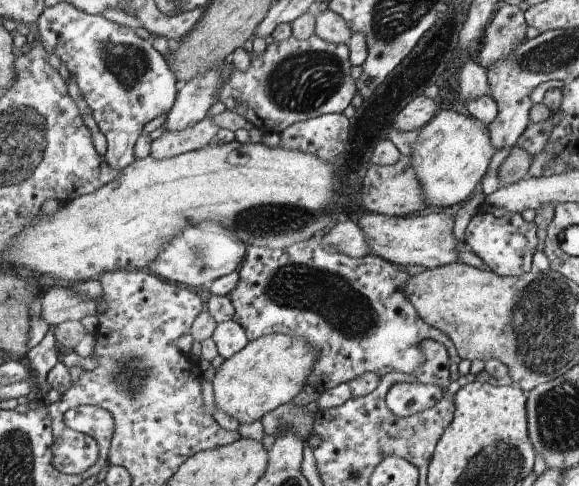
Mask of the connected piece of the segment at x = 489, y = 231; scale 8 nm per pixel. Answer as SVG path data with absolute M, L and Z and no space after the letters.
M483 204L468 224L466 242L491 271L504 277L521 276L531 272L533 256L539 246L537 224L527 222L521 214L513 214L507 206L497 208Z

